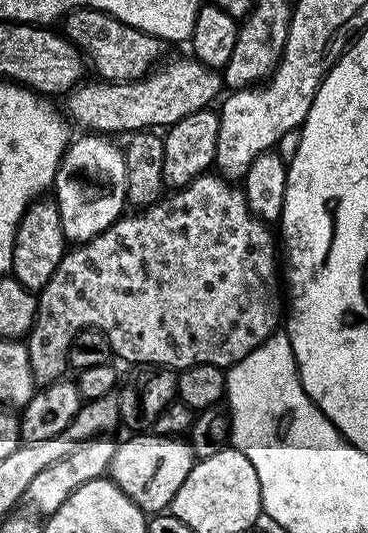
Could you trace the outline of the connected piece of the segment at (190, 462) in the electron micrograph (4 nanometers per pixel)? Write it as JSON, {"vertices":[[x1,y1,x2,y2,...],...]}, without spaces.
{"vertices":[[139,431,128,441,120,440,116,444,109,480,125,491,125,495,129,495,131,502,144,514,159,515,170,510,173,495,177,495,181,483,185,483,196,460,190,440,182,436,159,437,154,431]]}

